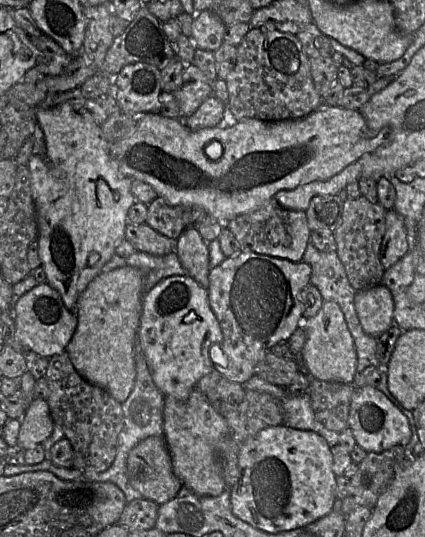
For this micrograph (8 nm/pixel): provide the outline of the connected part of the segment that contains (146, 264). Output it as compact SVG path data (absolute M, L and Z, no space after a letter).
M136 251L126 259L126 263L143 273L144 294L168 277L187 274L176 251L164 256L154 256L146 252Z

